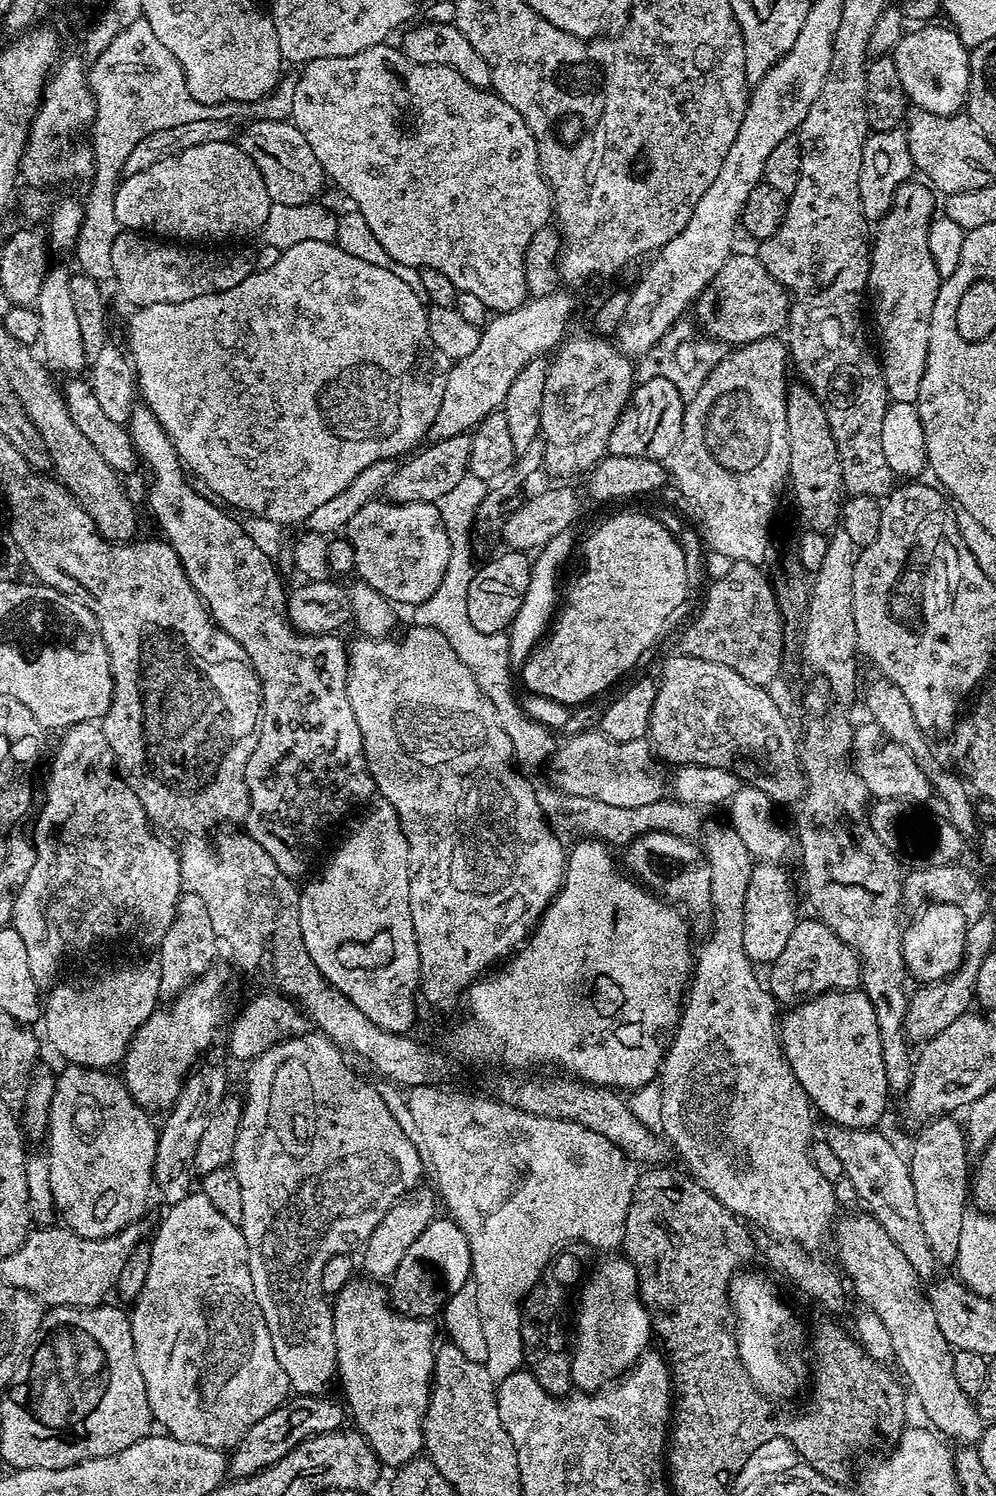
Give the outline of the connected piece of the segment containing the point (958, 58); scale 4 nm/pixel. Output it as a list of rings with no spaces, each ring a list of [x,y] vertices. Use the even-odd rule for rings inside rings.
[[[928,22],[923,26],[916,26],[913,30],[905,31],[901,36],[898,46],[893,48],[890,55],[894,66],[898,66],[898,75],[902,78],[902,90],[906,90],[909,101],[919,111],[930,114],[942,114],[943,116],[955,116],[965,107],[968,98],[968,79],[970,78],[970,66],[968,65],[969,49],[960,41],[959,34],[952,26]]]

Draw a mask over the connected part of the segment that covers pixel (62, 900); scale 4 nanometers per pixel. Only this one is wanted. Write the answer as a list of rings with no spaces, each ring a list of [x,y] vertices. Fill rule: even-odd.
[[[96,722],[75,724],[61,736],[64,737],[61,738],[60,745],[56,748],[56,757],[53,758],[52,769],[48,772],[48,790],[44,794],[44,810],[40,814],[40,821],[37,822],[36,829],[31,829],[30,832],[32,845],[36,851],[34,866],[31,867],[26,882],[22,882],[22,886],[16,889],[11,897],[12,920],[10,927],[22,937],[22,943],[26,945],[26,959],[30,966],[30,975],[42,990],[47,989],[61,975],[61,973],[59,974],[60,963],[67,956],[72,956],[75,952],[88,952],[95,944],[100,944],[103,940],[137,940],[138,943],[155,949],[162,942],[166,930],[170,930],[170,922],[174,922],[174,910],[182,895],[180,858],[177,849],[163,844],[155,836],[157,833],[154,831],[154,825],[149,820],[146,810],[142,810],[142,802],[138,802],[138,794],[134,794],[134,790],[130,790],[130,786],[117,769],[116,759],[110,750],[110,742],[106,742],[103,727]]]

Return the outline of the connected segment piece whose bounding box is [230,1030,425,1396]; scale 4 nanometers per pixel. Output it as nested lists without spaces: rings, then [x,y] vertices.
[[[309,1030],[302,1036],[290,1036],[287,1040],[281,1040],[280,1043],[265,1050],[261,1056],[255,1056],[247,1065],[248,1096],[243,1097],[238,1142],[234,1142],[234,1154],[230,1165],[238,1174],[238,1186],[242,1186],[242,1227],[248,1243],[248,1265],[250,1282],[254,1282],[254,1298],[266,1318],[266,1330],[270,1330],[270,1342],[274,1346],[274,1354],[278,1354],[278,1362],[282,1362],[282,1370],[286,1370],[289,1385],[301,1396],[321,1395],[327,1389],[324,1387],[331,1380],[333,1383],[337,1375],[332,1310],[322,1290],[322,1266],[326,1266],[326,1258],[332,1258],[334,1254],[343,1252],[352,1254],[355,1253],[356,1247],[359,1249],[367,1245],[370,1234],[374,1234],[378,1222],[386,1218],[386,1210],[390,1210],[421,1183],[420,1175],[424,1172],[425,1164],[417,1141],[413,1137],[412,1141],[404,1133],[403,1126],[396,1121],[396,1116],[392,1113],[391,1106],[384,1101],[383,1094],[374,1085],[367,1084],[344,1061],[343,1055],[345,1056],[345,1053],[327,1036],[319,1031]]]

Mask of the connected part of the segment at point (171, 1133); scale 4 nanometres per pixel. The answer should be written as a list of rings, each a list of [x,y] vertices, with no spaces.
[[[215,1044],[205,1052],[196,1071],[193,1071],[184,1081],[183,1090],[172,1107],[165,1115],[165,1122],[159,1127],[156,1140],[155,1164],[153,1170],[153,1185],[161,1194],[165,1205],[171,1206],[182,1201],[192,1191],[194,1173],[192,1164],[197,1153],[199,1141],[203,1137],[210,1117],[227,1095],[228,1087],[227,1049]]]

